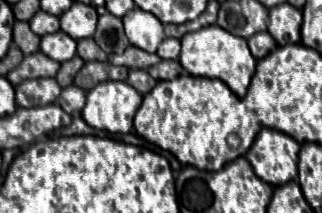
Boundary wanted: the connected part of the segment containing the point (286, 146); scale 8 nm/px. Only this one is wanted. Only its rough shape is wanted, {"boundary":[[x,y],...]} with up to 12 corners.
{"boundary":[[262,128],[246,160],[280,186],[298,178],[300,144]]}

